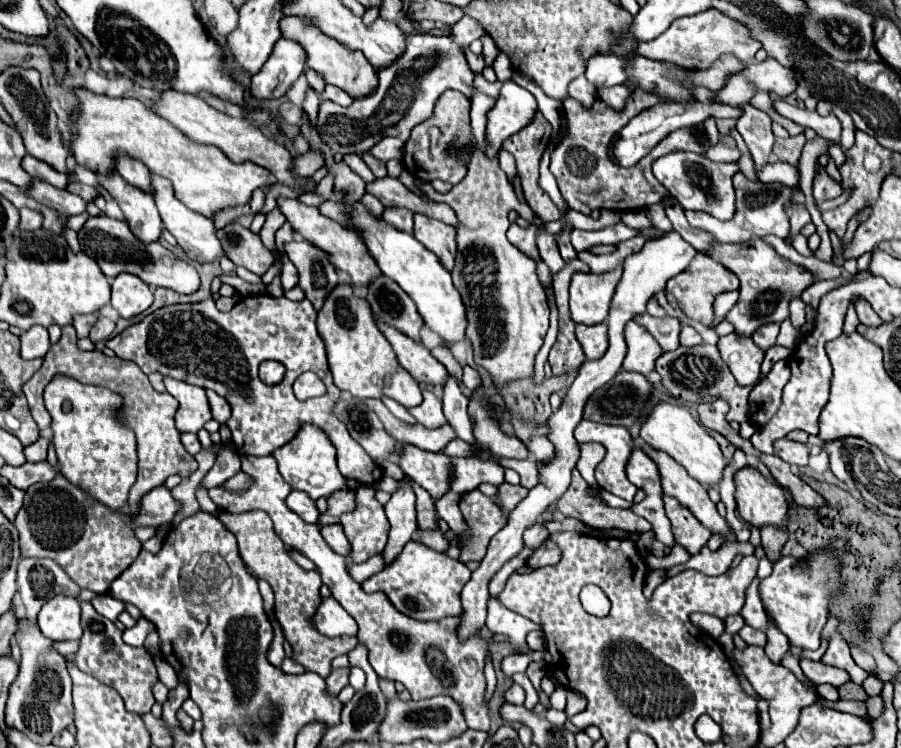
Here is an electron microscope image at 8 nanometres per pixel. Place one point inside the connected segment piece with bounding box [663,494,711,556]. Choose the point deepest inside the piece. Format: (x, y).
(688, 533)

